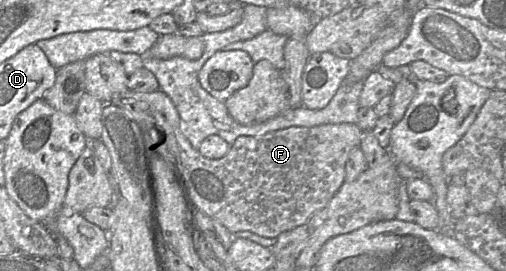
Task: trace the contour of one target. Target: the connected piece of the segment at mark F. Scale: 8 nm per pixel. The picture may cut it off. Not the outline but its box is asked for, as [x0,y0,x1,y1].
[108,90,362,238]

